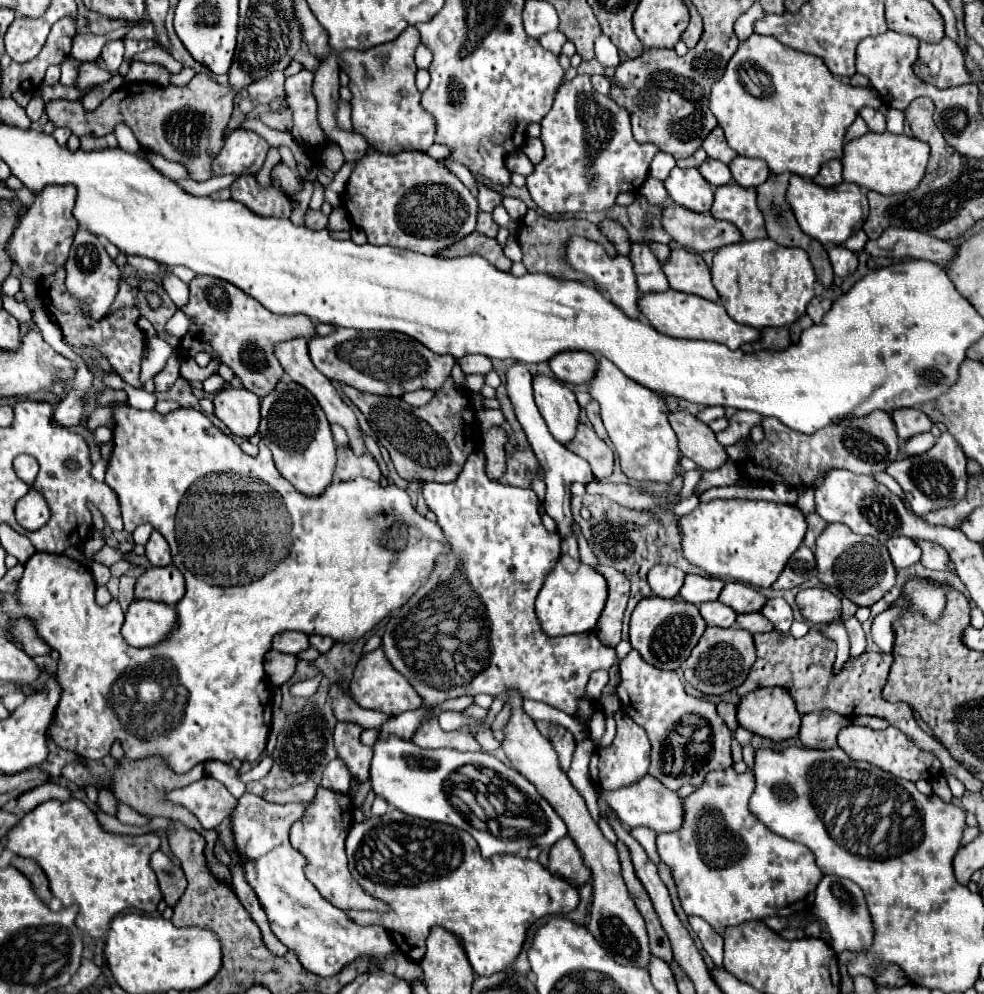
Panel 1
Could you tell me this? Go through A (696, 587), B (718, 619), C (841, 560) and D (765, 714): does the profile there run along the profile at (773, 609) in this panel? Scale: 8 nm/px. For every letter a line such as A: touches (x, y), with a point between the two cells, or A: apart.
A: apart
B: apart
C: apart
D: apart

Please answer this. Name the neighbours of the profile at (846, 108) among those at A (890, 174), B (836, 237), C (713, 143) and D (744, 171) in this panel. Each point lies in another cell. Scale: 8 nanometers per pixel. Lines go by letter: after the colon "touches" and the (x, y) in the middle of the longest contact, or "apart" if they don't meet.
A: touches (843, 150)
B: touches (803, 176)
C: touches (727, 140)
D: touches (758, 158)

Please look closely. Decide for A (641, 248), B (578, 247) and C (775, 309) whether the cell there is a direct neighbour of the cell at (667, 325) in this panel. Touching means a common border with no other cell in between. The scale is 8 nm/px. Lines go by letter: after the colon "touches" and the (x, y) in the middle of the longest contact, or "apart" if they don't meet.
A: touches (654, 292)
B: touches (639, 307)
C: touches (737, 321)

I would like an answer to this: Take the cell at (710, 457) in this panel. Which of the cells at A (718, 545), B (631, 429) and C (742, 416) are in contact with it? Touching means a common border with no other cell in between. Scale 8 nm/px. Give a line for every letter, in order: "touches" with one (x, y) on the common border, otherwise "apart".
A: apart
B: touches (673, 431)
C: touches (719, 441)

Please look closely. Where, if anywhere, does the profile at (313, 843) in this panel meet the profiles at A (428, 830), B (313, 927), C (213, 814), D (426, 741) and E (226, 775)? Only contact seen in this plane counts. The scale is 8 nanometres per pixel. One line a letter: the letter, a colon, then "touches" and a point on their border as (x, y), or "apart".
A: touches (360, 885)
B: touches (306, 863)
C: apart
D: apart
E: apart

